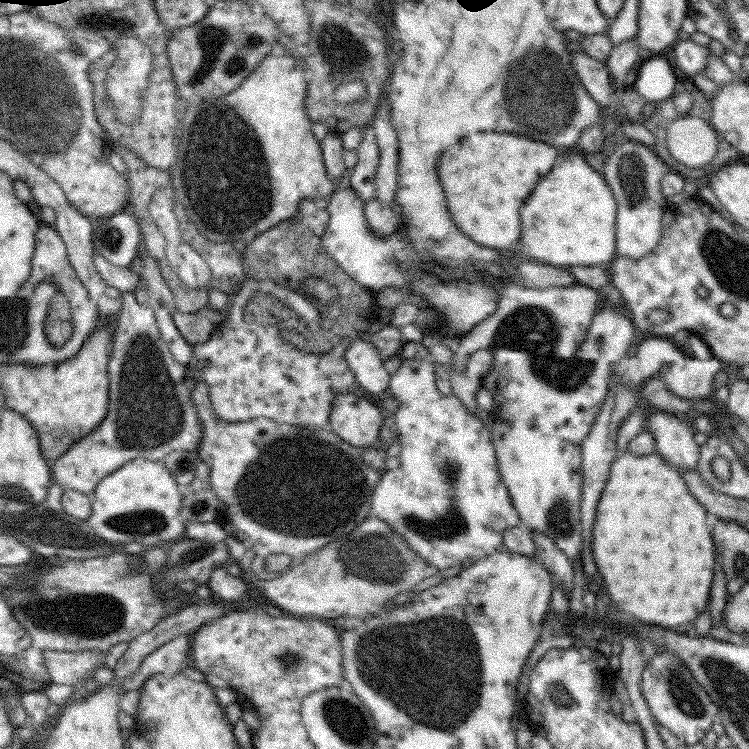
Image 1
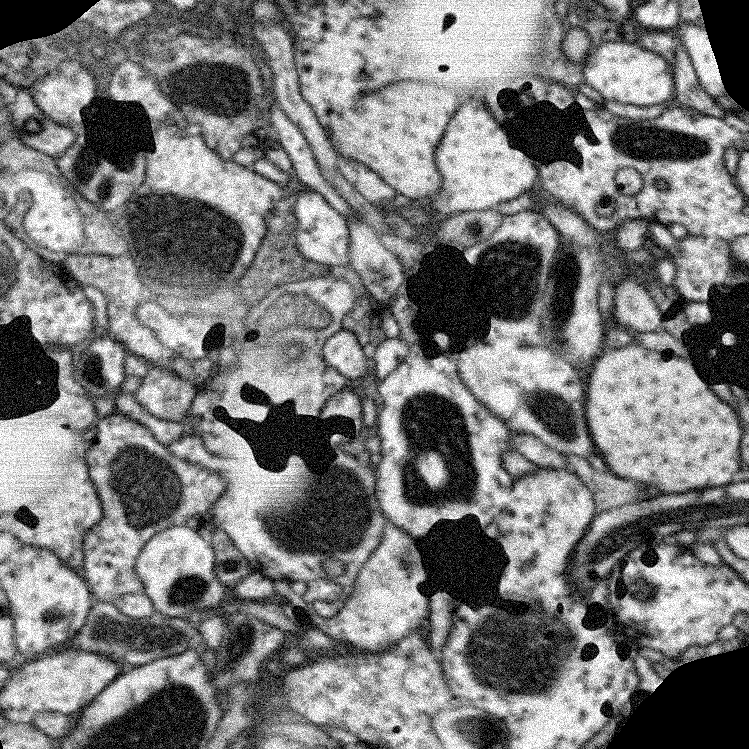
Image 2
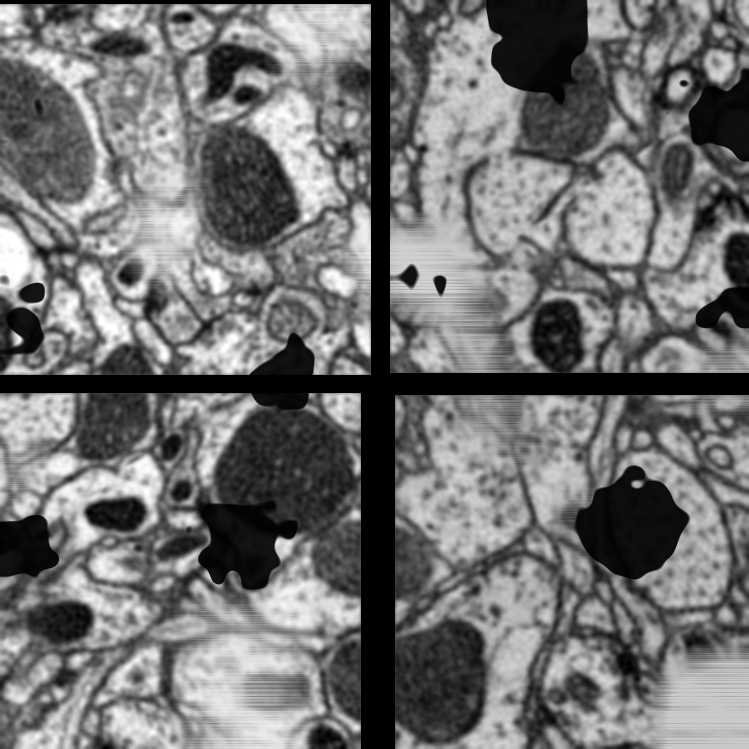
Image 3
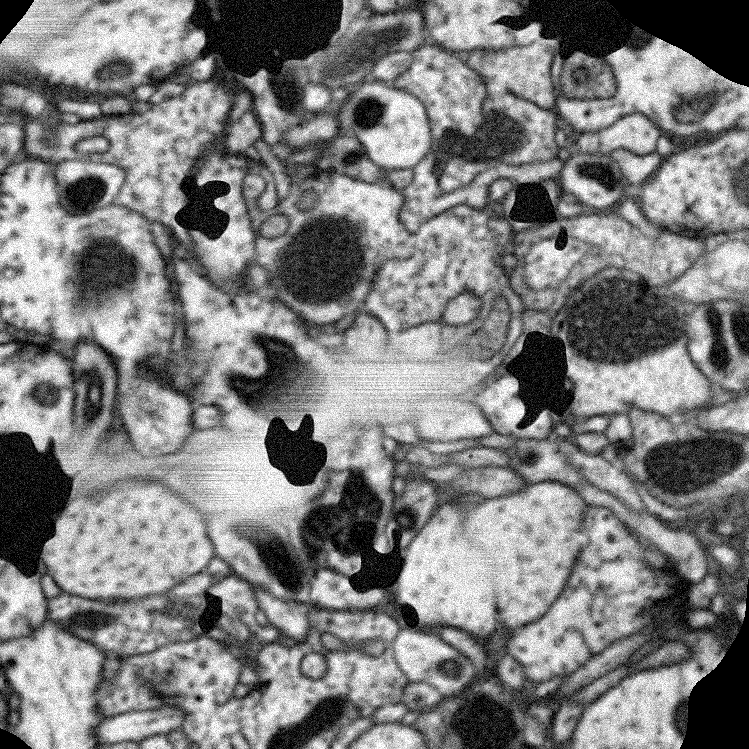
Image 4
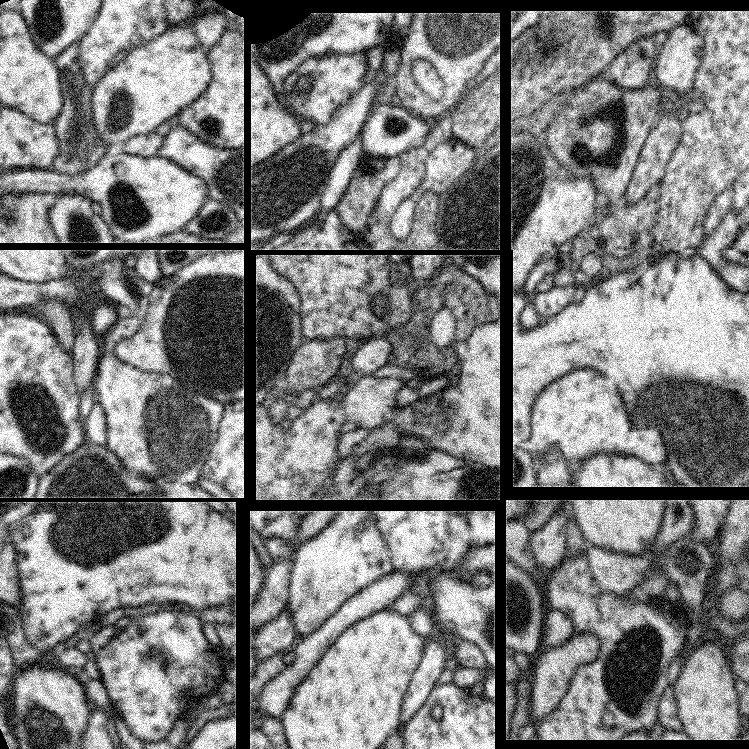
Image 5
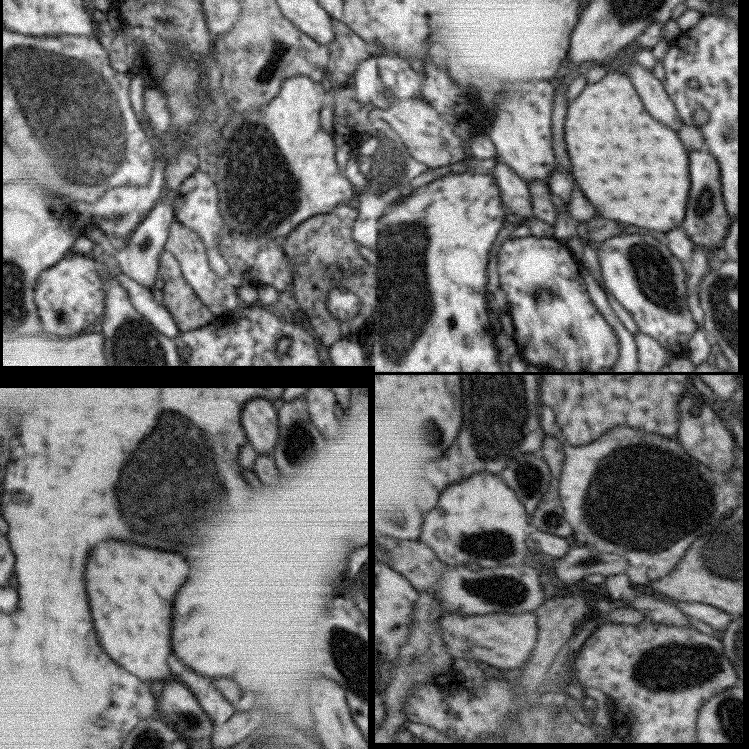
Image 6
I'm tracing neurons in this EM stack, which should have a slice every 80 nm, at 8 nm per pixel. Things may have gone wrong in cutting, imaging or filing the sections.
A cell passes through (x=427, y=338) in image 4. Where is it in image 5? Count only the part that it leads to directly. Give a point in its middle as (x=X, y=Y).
(x=372, y=356)

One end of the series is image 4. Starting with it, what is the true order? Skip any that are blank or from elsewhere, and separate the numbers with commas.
4, 2, 1, 3, 5, 6

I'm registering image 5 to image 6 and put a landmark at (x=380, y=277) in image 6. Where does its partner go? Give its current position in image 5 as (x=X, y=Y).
(x=102, y=509)

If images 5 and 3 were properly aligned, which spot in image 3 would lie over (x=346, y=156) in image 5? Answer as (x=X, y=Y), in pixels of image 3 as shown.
(x=137, y=324)

